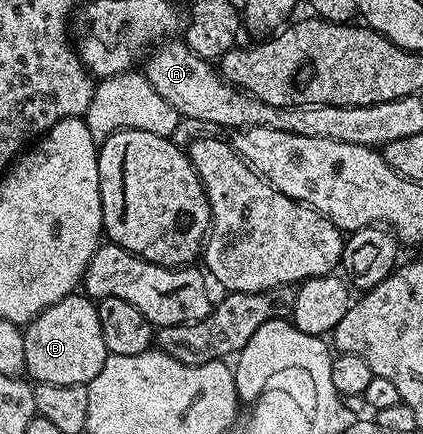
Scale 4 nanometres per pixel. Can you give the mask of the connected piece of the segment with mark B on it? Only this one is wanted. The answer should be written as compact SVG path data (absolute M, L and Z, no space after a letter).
M73 294L54 302L34 317L23 329L23 334L26 346L24 370L36 384L88 385L109 356L106 342L102 342L96 304L84 294Z

